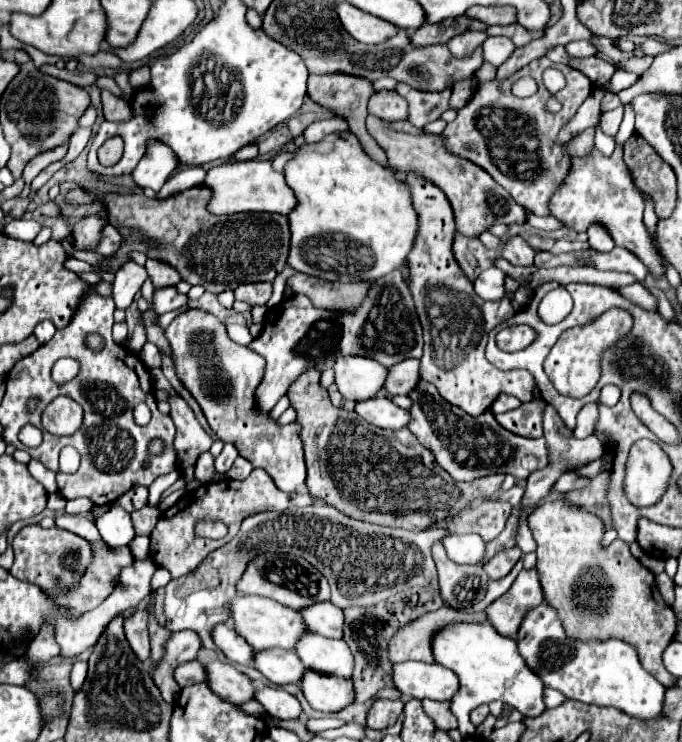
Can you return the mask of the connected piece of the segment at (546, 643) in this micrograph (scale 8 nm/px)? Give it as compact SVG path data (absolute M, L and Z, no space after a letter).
M546 600L526 612L514 640L526 666L548 688L562 692L568 700L596 706L614 706L640 720L658 718L662 714L662 700L666 688L642 668L638 652L630 642L624 642L620 638L572 638L566 634L556 608L550 606Z

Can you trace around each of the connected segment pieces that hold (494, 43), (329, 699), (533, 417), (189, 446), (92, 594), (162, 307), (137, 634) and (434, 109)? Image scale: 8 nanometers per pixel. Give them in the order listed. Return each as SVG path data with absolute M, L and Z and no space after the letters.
M490 36L482 46L484 46L484 60L494 66L500 66L512 54L512 42L502 36Z
M306 670L300 680L300 690L308 704L320 712L338 712L352 704L352 680L332 674Z
M532 400L528 404L520 404L520 408L496 414L496 420L502 428L506 428L512 434L524 436L524 438L540 438L542 428L540 428L540 404L544 400Z
M160 368L150 370L152 384L156 390L166 390L168 392L168 402L170 402L170 416L176 424L176 436L174 436L174 452L176 452L176 464L178 470L184 478L184 482L194 480L194 466L196 460L202 452L208 452L212 446L212 438L204 432L204 428L198 424L194 418L192 410L188 404L174 392L166 376L162 374Z
M102 540L92 542L92 554L94 554L94 558L92 558L90 566L88 566L86 572L80 576L78 584L71 592L67 594L48 592L48 596L51 596L60 608L67 608L68 615L71 617L78 617L84 614L84 612L90 612L92 608L96 608L96 606L114 590L112 580L118 578L120 570L122 570L124 566L128 566L128 564L134 562L134 558L132 558L132 554L130 554L130 550L128 550L126 546L124 546L124 548L110 548L110 546L104 544Z
M160 288L160 292L154 292L154 312L156 314L164 314L170 310L176 310L178 306L184 306L188 302L188 298L180 292L176 292L176 288Z
M144 610L132 612L124 620L124 632L130 648L140 660L150 658L150 638L148 638L148 614Z
M400 82L400 84L396 84L394 90L408 100L410 114L420 114L420 116L412 118L412 124L418 128L436 120L444 110L450 108L452 88L446 88L440 92L420 92L420 90L414 90L412 86Z

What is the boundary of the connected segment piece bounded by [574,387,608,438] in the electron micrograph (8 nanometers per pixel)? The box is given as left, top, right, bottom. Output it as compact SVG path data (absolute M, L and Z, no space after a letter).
M604 387L604 389L602 388L600 392L601 398L599 398L599 403L588 404L588 406L584 406L584 408L582 408L582 412L580 412L580 416L578 416L578 428L574 430L574 436L576 436L576 438L586 438L586 436L590 436L590 434L592 434L592 426L596 424L596 414L598 414L598 404L605 403L602 402L602 400L604 401L605 399L605 396L603 396L603 392L605 391L605 388L608 389L608 387Z

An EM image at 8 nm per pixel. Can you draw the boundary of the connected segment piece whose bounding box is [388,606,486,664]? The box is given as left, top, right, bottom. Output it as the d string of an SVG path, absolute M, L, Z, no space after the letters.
M444 606L436 612L428 612L400 628L396 636L388 642L388 658L392 664L398 662L408 662L408 660L418 660L418 662L432 662L432 650L430 650L430 640L432 632L436 628L442 628L444 624L450 622L460 622L460 620L472 620L472 622L484 622L486 614L466 614L466 612L452 612L452 608Z

